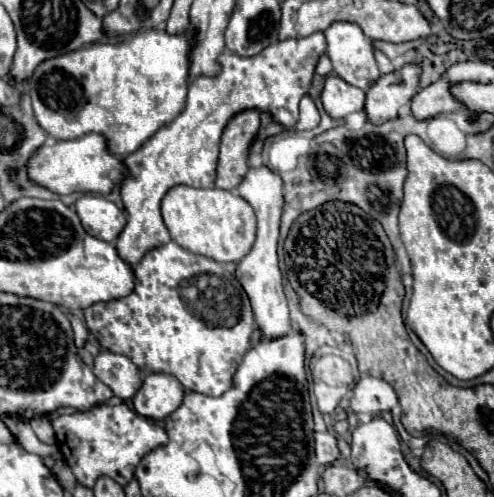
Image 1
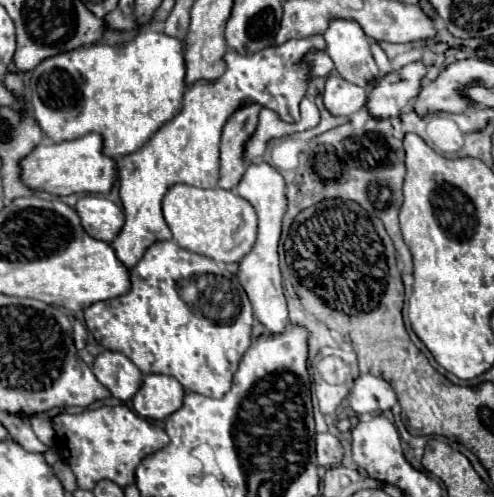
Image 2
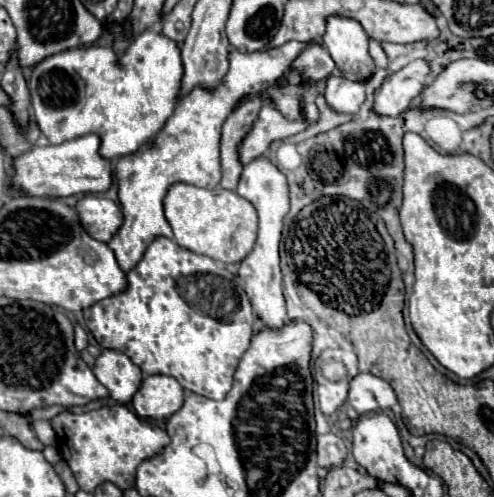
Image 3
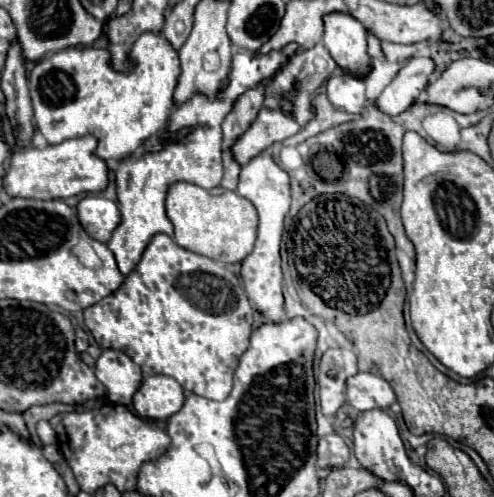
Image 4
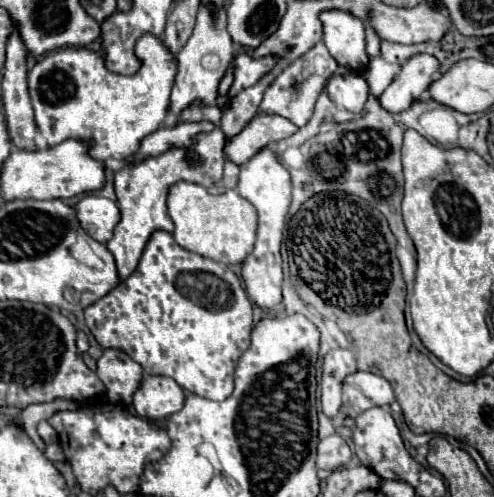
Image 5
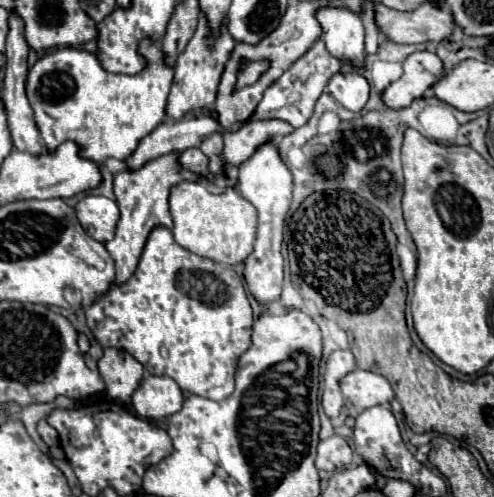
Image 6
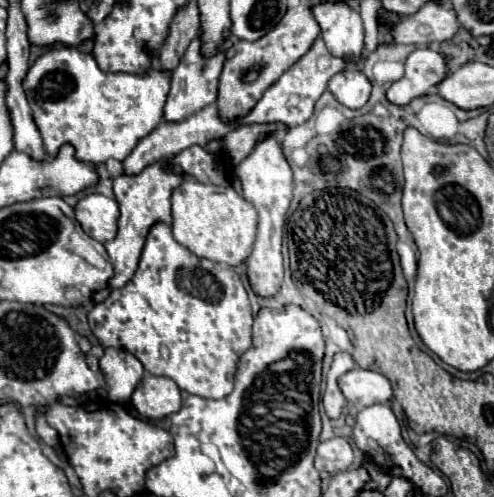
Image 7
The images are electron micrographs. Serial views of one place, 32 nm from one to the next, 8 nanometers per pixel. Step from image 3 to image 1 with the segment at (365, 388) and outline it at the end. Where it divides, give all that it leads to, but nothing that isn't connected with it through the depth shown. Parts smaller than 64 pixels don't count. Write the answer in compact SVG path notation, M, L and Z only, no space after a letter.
M362 376L356 382L350 398L350 408L356 414L386 412L386 410L392 410L396 404L398 404L398 398L394 388L386 380L376 376Z

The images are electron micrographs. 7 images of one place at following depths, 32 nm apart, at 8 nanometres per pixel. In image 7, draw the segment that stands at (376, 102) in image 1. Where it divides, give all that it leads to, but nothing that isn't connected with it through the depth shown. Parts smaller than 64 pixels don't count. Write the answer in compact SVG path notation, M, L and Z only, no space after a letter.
M422 48L422 50L414 50L406 58L404 70L406 70L404 76L386 90L386 100L394 106L406 106L406 104L410 104L410 100L424 96L428 90L432 90L436 84L440 84L440 80L446 78L446 60L436 50Z

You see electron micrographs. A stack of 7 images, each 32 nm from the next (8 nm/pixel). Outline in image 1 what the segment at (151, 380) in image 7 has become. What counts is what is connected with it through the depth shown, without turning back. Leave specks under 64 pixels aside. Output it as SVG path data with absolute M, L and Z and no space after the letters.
M154 372L144 378L142 388L132 398L132 404L140 416L152 420L164 420L182 404L182 398L184 398L184 386L174 376Z

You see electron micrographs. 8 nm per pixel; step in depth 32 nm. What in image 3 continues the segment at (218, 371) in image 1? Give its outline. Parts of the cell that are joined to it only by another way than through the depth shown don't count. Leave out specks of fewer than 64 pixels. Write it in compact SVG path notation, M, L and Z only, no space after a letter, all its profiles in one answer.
M156 238L136 268L128 272L126 292L92 304L84 310L84 320L102 348L124 352L146 376L166 374L176 378L184 390L222 400L232 388L232 376L242 354L250 346L254 314L238 278L224 266L178 246L174 240Z

